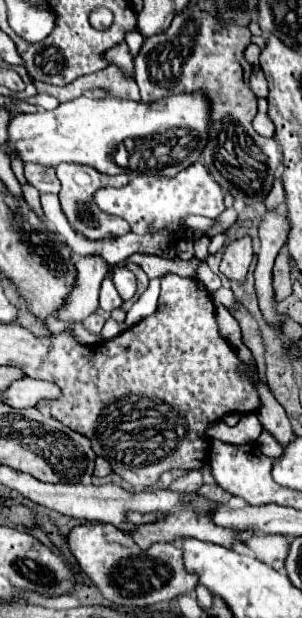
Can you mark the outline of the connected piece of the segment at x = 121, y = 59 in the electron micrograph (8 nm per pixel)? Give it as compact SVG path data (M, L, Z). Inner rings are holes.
M121 43L119 47L113 47L111 51L107 51L107 55L103 55L103 59L107 59L109 65L119 67L127 77L133 77L133 57L127 49L127 43Z

